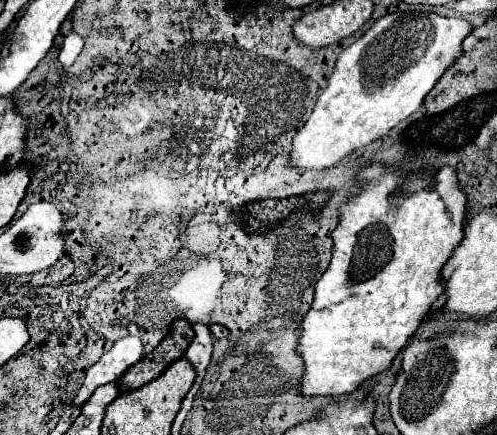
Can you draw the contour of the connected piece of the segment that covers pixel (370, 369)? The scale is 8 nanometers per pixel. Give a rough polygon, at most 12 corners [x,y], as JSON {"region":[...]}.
{"region":[[451,167],[339,209],[301,395],[391,367],[441,299],[467,199]]}

